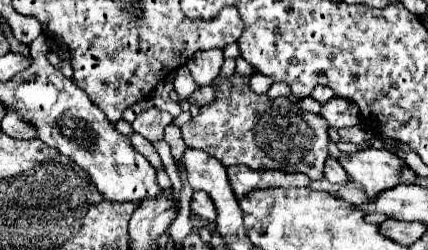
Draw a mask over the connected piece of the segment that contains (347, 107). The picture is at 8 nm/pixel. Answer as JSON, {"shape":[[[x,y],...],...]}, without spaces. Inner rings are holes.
{"shape":[[[337,96],[333,100],[329,100],[327,104],[323,104],[319,114],[329,122],[329,126],[335,126],[335,128],[355,126],[361,122],[359,108],[353,102],[345,100],[345,98],[337,98]]]}

